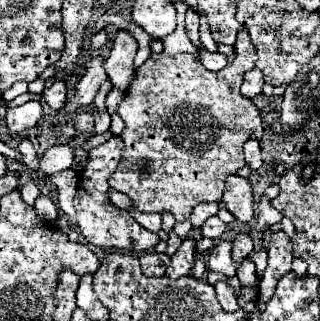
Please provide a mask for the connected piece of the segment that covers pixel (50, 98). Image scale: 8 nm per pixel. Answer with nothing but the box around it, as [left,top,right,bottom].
[43,79,65,109]

